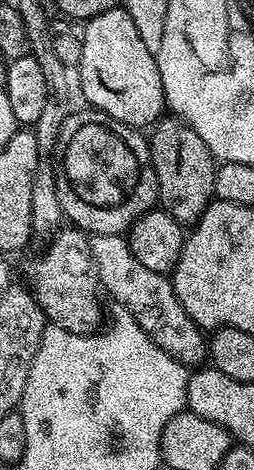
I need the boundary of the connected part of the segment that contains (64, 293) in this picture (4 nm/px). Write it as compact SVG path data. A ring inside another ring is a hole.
M62 227L61 231L44 245L45 253L35 257L26 266L25 276L29 279L29 291L39 302L50 325L74 332L77 336L88 336L102 327L101 300L97 297L99 281L90 241L86 233L73 228Z

